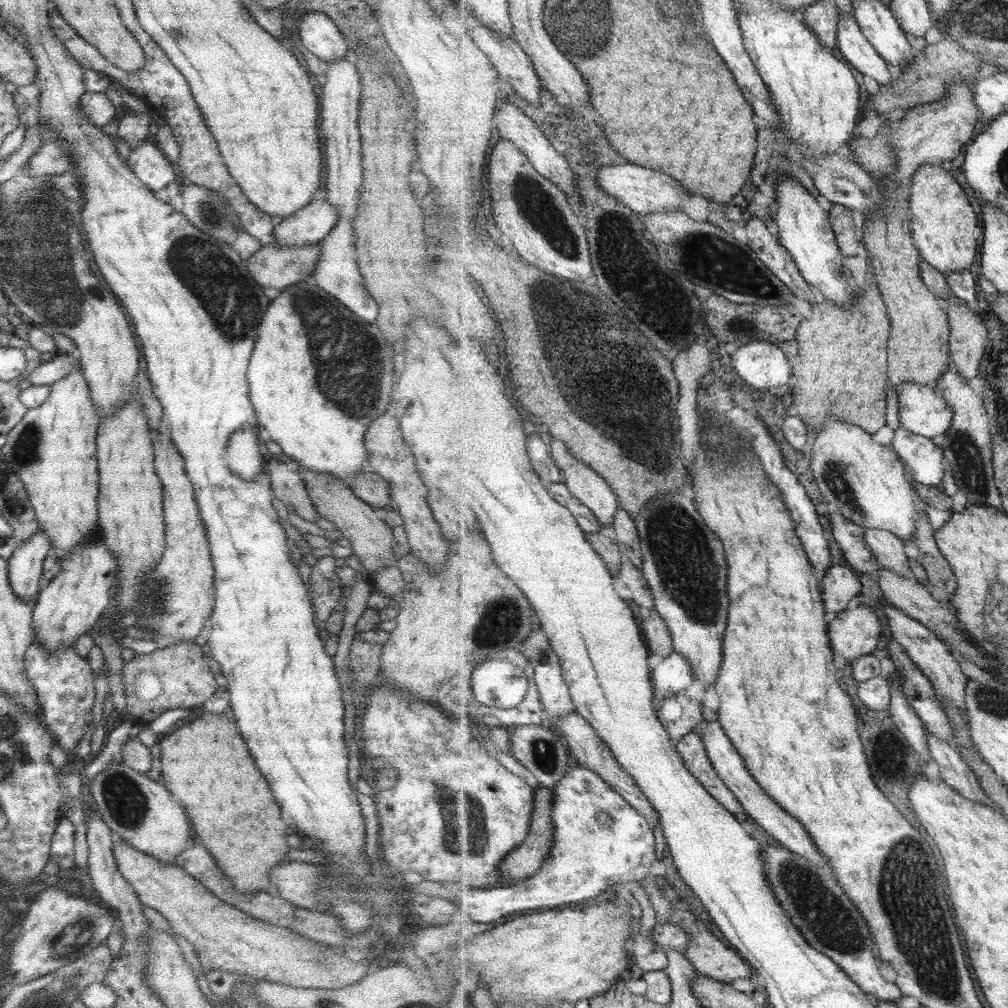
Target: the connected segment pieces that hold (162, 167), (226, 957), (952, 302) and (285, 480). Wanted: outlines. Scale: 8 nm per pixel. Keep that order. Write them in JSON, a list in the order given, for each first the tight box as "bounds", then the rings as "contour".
[{"bounds":[125,143,178,193],"contour":[[[143,143],[131,149],[125,161],[131,172],[153,193],[164,189],[168,182],[178,180],[175,166],[165,159],[157,145]]]},{"bounds":[112,837,368,990],"contour":[[[116,837],[113,840],[112,855],[116,860],[116,869],[127,881],[127,884],[131,885],[137,900],[143,906],[151,907],[155,912],[159,912],[165,918],[171,932],[181,936],[193,948],[203,974],[209,970],[219,971],[220,973],[245,976],[249,981],[271,982],[271,984],[299,989],[317,988],[328,990],[355,984],[367,974],[368,958],[362,961],[350,961],[343,956],[343,952],[333,951],[325,944],[311,942],[310,939],[295,934],[291,929],[251,918],[244,912],[213,896],[200,882],[191,878],[180,867],[159,862],[157,858],[153,858],[149,854],[143,854],[142,851],[135,850],[133,846],[127,846],[126,842]]]},{"bounds":[941,297,989,378],"contour":[[[959,297],[941,300],[950,318],[950,353],[952,363],[963,377],[975,378],[985,356],[989,328],[976,313],[976,307],[968,305]]]},{"bounds":[262,456,319,523],"contour":[[[274,456],[269,457],[263,466],[262,472],[269,478],[273,497],[283,503],[289,516],[296,515],[304,521],[314,523],[319,516],[315,513],[310,498],[307,497],[303,479],[299,477],[297,471],[289,470]]]}]

